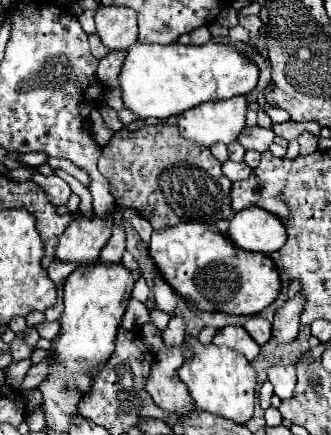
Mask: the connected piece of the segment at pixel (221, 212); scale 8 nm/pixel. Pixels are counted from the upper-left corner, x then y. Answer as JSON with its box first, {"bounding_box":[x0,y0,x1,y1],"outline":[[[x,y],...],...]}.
{"bounding_box":[98,124,232,230],"outline":[[[146,124],[134,132],[122,128],[112,136],[112,140],[102,148],[98,160],[100,174],[110,182],[110,194],[118,208],[130,208],[152,224],[154,230],[164,230],[180,222],[218,222],[232,214],[230,208],[230,186],[232,182],[224,176],[222,164],[210,154],[208,148],[202,148],[198,156],[186,154],[186,140],[180,136],[176,126]]]}

